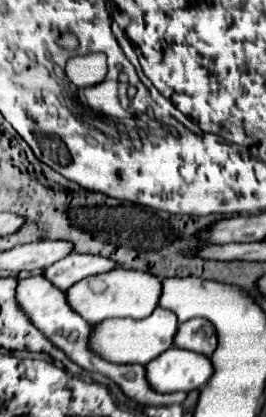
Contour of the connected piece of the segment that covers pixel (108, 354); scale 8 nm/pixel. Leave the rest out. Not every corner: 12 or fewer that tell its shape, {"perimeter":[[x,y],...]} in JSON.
{"perimeter":[[177,316],[91,326],[89,350],[113,364],[149,364],[173,346]]}

